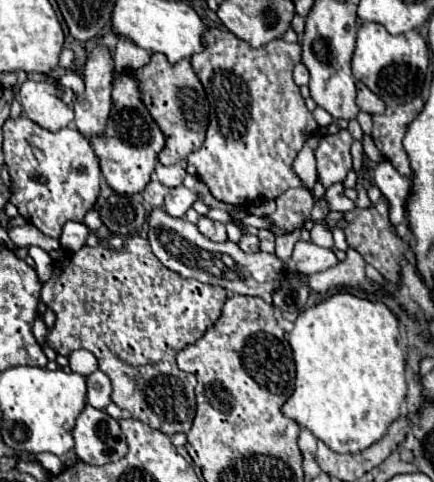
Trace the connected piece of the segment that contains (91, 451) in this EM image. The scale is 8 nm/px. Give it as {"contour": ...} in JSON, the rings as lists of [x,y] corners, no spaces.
{"contour":[[[86,405],[78,415],[74,429],[74,453],[82,463],[106,465],[122,459],[128,451],[126,439],[116,419],[106,411]]]}

